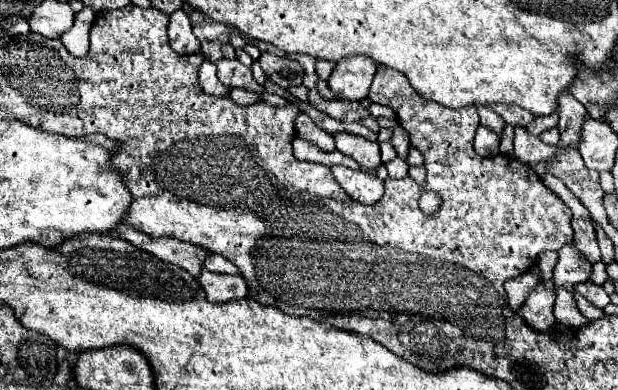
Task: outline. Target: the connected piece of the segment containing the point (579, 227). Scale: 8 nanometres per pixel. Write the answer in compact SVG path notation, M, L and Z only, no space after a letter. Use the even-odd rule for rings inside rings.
M549 173L541 177L543 183L557 195L561 197L573 211L573 231L575 231L575 249L589 261L589 263L597 263L601 261L601 253L599 253L599 245L595 239L595 229L591 223L591 215L587 213L587 209L583 207L583 203L557 179L551 177Z

